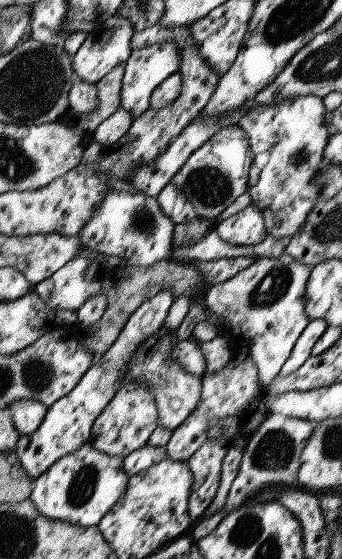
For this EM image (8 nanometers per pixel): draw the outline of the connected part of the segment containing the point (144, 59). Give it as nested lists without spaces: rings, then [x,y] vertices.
[[[158,42],[152,46],[133,50],[133,54],[124,65],[125,76],[124,86],[121,90],[121,107],[132,114],[132,120],[145,114],[150,108],[153,92],[169,79],[176,75],[180,70],[180,52],[174,45],[174,42]]]

